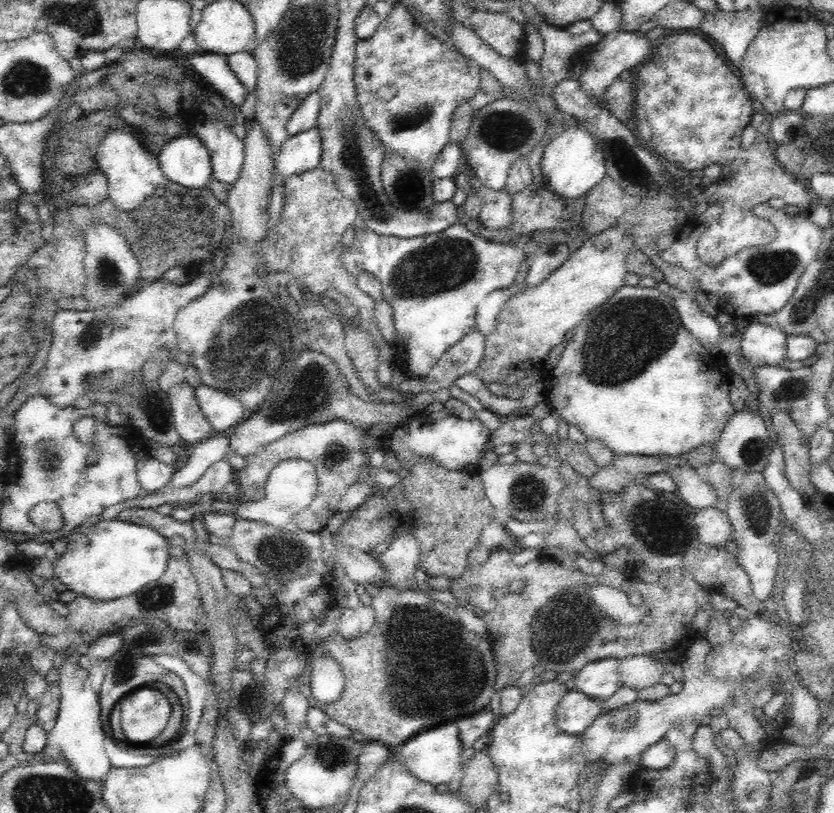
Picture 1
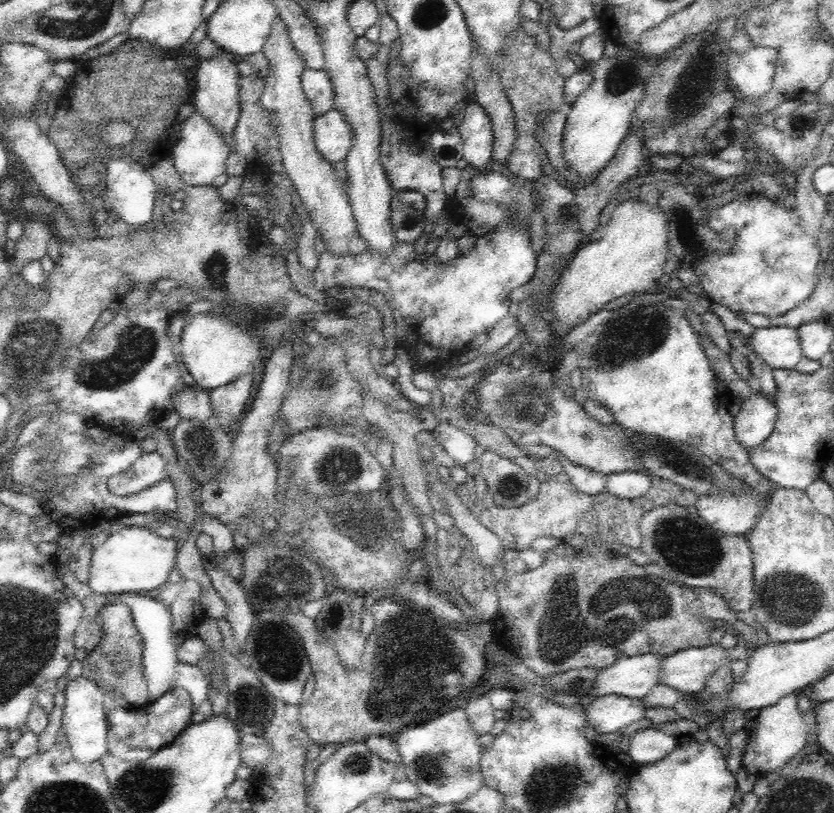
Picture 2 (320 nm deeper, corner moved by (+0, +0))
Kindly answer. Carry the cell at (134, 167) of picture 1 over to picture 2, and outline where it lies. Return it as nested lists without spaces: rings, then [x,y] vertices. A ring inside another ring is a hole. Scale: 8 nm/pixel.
[[[116,156],[106,162],[106,174],[106,208],[110,208],[110,212],[118,214],[125,224],[140,226],[140,224],[150,222],[156,205],[154,196],[157,186],[147,167],[132,160],[129,156]]]

